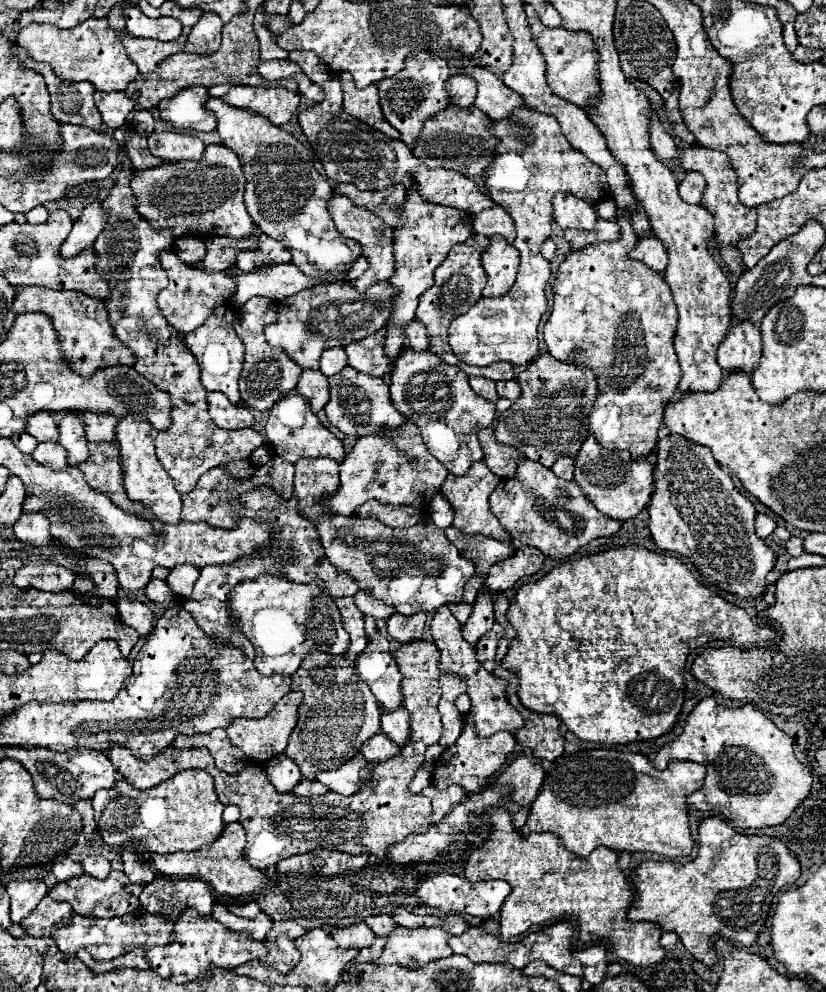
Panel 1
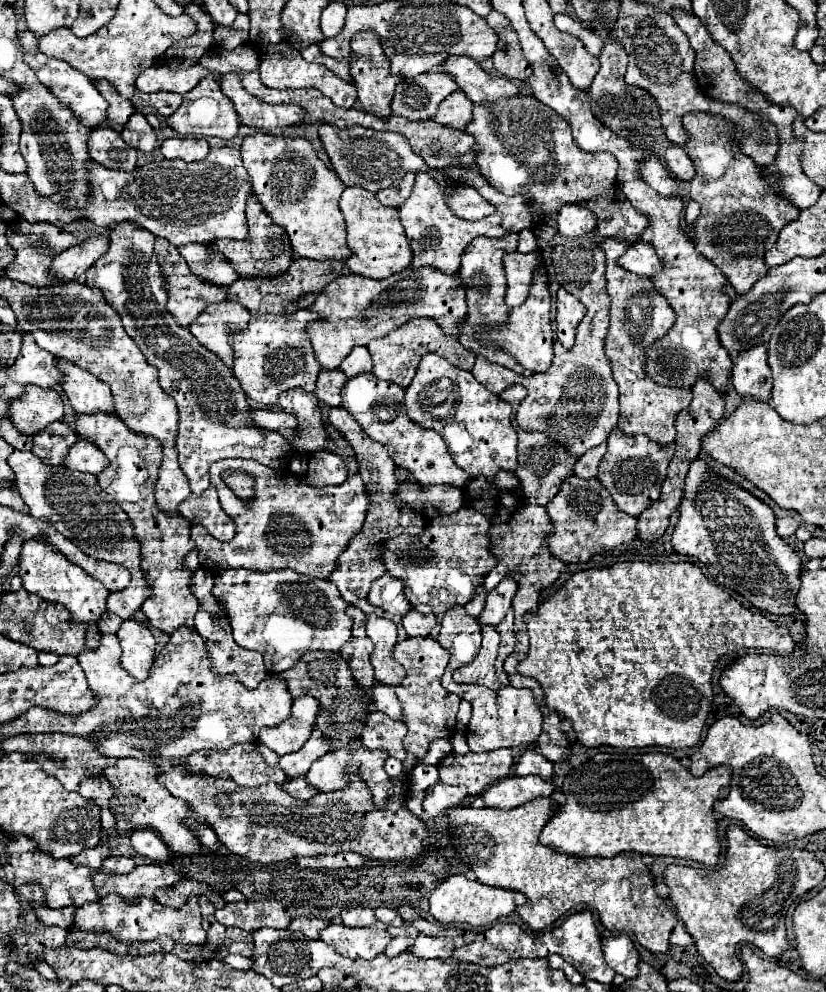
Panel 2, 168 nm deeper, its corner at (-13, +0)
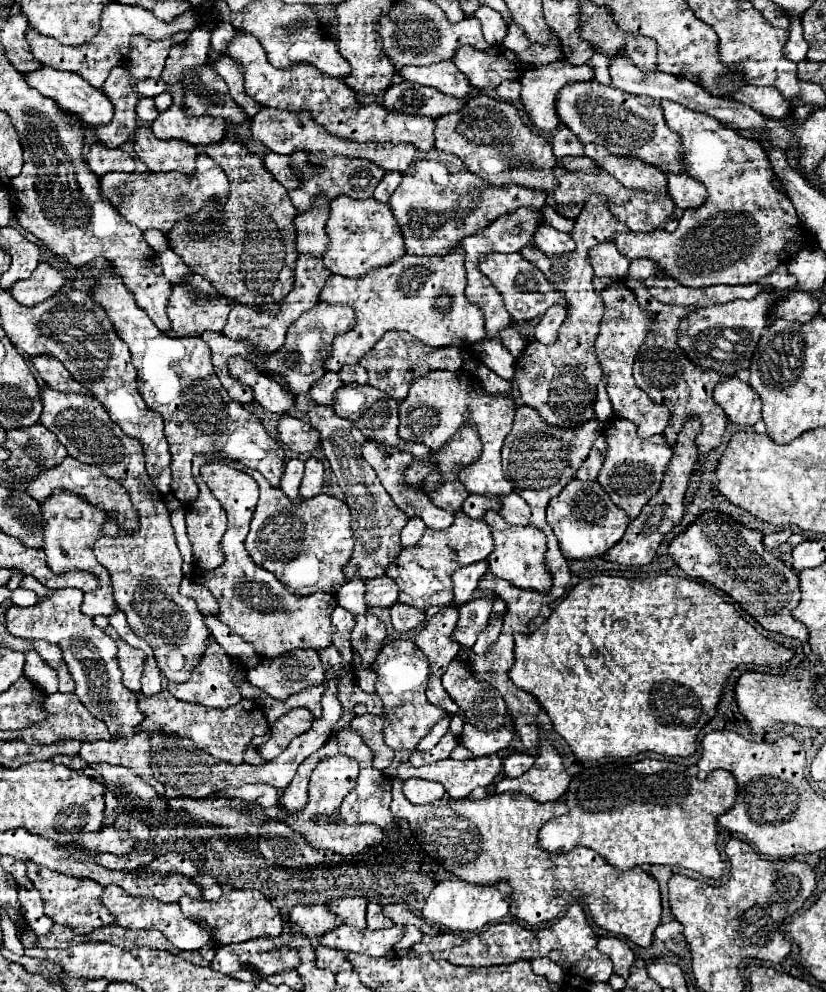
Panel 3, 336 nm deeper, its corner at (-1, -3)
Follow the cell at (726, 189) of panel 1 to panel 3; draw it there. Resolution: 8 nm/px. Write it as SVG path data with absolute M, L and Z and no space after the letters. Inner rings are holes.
M661 100L661 108L665 114L667 126L679 134L681 140L681 150L683 158L681 162L685 164L685 172L701 182L707 188L707 200L697 206L697 208L687 208L679 220L679 226L675 232L665 232L665 230L653 230L647 234L619 234L613 236L613 242L625 254L627 258L653 258L661 270L675 278L683 286L691 288L703 288L703 286L715 286L715 284L753 284L771 274L777 266L777 254L779 250L785 250L785 242L789 238L797 238L801 234L803 226L795 214L795 208L787 194L779 188L779 182L773 182L773 168L771 162L761 150L759 142L747 136L741 136L741 132L721 124L717 118L695 112L691 108L685 108L677 102Z

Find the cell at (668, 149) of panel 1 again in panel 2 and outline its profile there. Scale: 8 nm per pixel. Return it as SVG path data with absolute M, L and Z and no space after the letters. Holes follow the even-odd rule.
M671 145L665 151L665 163L667 163L669 171L681 181L691 181L695 177L693 161L689 159L689 155L685 153L685 149L681 145Z

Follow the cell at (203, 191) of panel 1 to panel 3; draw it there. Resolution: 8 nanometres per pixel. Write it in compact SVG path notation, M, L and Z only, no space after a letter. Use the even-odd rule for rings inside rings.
M199 154L195 158L193 176L185 176L181 172L143 172L143 174L109 172L109 174L101 176L99 182L101 182L99 188L101 188L103 198L107 198L129 224L135 224L143 232L155 228L155 230L169 234L177 222L187 220L189 236L201 240L201 238L217 236L225 226L225 224L221 224L221 220L205 220L205 222L189 220L189 218L197 216L199 210L203 206L207 206L209 202L223 204L229 194L229 180L225 178L225 172L221 170L221 166L217 166L213 162L213 158L209 158L205 154Z

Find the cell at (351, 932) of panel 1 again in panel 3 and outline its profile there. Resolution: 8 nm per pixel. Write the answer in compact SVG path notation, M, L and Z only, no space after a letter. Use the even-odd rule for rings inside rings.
M335 898L329 904L329 910L339 918L339 922L353 926L357 930L365 930L365 898Z

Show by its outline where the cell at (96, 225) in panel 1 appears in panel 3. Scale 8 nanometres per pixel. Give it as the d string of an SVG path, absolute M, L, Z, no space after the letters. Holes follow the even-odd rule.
M41 262L33 270L31 278L15 282L9 288L9 292L23 306L33 306L33 304L39 304L45 298L53 296L55 292L59 292L65 284L71 284L71 280L65 278L65 270L63 268L59 268L55 264L49 264L49 262Z

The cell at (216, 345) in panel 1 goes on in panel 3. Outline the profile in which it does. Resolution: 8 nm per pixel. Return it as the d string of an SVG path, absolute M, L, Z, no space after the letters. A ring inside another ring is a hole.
M173 286L169 298L169 320L177 336L197 336L205 330L221 330L221 322L227 322L229 310L231 306L225 298L199 302L199 298L185 294L181 286Z

